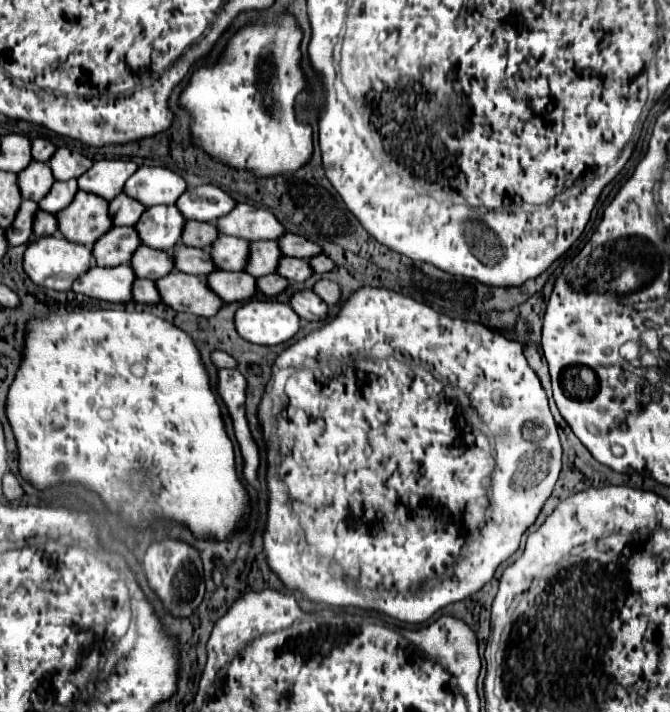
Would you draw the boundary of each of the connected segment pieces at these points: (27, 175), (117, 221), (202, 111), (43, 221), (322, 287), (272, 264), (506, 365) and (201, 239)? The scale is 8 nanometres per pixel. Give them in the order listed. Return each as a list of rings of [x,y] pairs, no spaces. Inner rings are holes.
[[[32,161],[22,173],[18,173],[18,185],[24,199],[40,201],[42,197],[48,195],[52,183],[54,183],[54,175],[48,163]]]
[[[120,193],[114,201],[110,201],[110,215],[114,217],[114,225],[136,225],[144,211],[146,207],[126,193]]]
[[[290,15],[272,25],[256,23],[238,31],[230,39],[224,55],[214,67],[200,67],[180,95],[180,105],[192,115],[194,143],[208,151],[214,159],[226,161],[226,165],[250,169],[264,177],[302,167],[312,153],[312,129],[308,125],[296,123],[294,117],[296,95],[306,87],[300,69],[300,41],[302,31]]]
[[[38,211],[34,219],[34,235],[46,237],[46,235],[54,235],[56,231],[58,231],[58,219],[52,213]]]
[[[322,279],[322,281],[316,283],[314,291],[316,291],[316,293],[318,293],[318,295],[328,303],[328,305],[332,305],[332,307],[340,303],[340,295],[342,295],[342,291],[340,291],[338,283],[334,283],[334,281]]]
[[[252,241],[250,247],[250,271],[254,277],[276,273],[280,259],[284,257],[278,241]]]
[[[362,287],[350,295],[348,303],[342,307],[342,311],[338,313],[334,321],[326,323],[322,329],[312,331],[283,350],[278,355],[275,364],[280,372],[287,373],[271,374],[258,406],[260,428],[268,443],[268,489],[270,489],[268,529],[264,535],[264,551],[266,551],[270,569],[278,573],[284,585],[290,589],[300,589],[312,601],[322,601],[332,607],[359,607],[364,611],[390,615],[406,623],[422,623],[428,617],[432,617],[438,609],[466,599],[468,595],[476,593],[484,583],[488,583],[496,567],[518,549],[520,537],[536,521],[544,501],[552,495],[554,483],[562,467],[562,445],[558,439],[554,417],[548,409],[548,397],[540,385],[540,379],[526,363],[522,355],[522,347],[516,341],[508,341],[480,323],[450,319],[448,315],[436,313],[428,305],[422,305],[406,295],[400,295],[388,289]],[[376,343],[388,343],[402,355],[410,357],[414,363],[400,363],[392,359],[380,361],[380,359],[366,357]],[[277,360],[287,360],[287,368],[278,367],[278,363],[282,362]],[[281,395],[284,395],[282,403],[278,397]],[[442,505],[446,505],[446,513],[450,513],[450,517],[442,517]],[[324,511],[334,515],[332,527],[322,525]],[[302,529],[304,529],[306,539],[302,537]]]
[[[188,221],[186,231],[182,233],[182,243],[188,247],[210,247],[220,237],[220,231],[214,223],[202,223],[202,221]]]

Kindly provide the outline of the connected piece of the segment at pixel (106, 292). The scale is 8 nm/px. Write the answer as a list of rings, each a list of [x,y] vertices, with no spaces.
[[[94,265],[88,273],[74,281],[74,291],[84,293],[94,299],[126,303],[132,301],[132,283],[136,281],[136,273],[130,265],[118,265],[114,269]]]

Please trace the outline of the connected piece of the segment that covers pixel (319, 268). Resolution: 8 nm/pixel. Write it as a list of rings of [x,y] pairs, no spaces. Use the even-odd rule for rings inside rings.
[[[328,255],[312,257],[310,263],[314,265],[314,271],[316,271],[316,273],[328,273],[328,271],[334,271],[334,269],[336,269],[336,263],[334,263]]]

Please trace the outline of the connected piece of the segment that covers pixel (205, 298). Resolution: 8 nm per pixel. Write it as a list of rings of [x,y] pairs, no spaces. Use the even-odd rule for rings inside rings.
[[[174,271],[158,281],[162,301],[176,311],[194,313],[200,317],[212,317],[224,305],[224,301],[208,287],[206,277]]]

